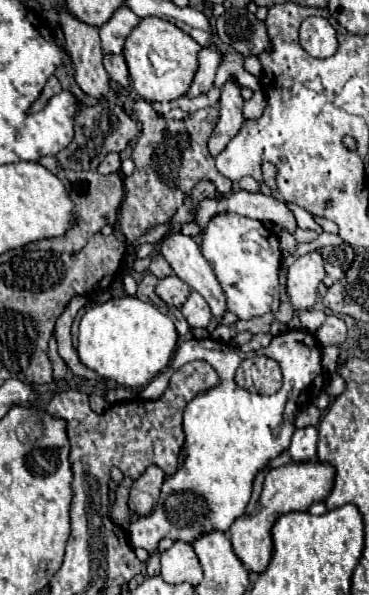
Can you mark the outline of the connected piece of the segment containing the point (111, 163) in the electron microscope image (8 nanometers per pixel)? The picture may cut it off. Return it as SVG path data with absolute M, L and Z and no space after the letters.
M116 152L108 154L98 166L100 174L112 174L112 172L118 172L118 170L120 170L120 156Z

